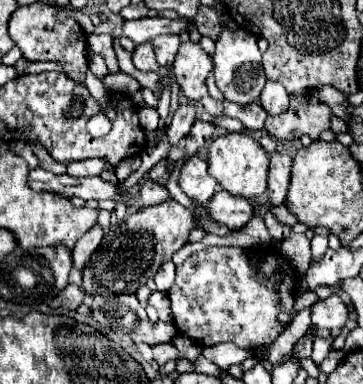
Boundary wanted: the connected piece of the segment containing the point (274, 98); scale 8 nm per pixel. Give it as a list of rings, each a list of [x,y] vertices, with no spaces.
[[[268,80],[262,94],[260,94],[260,104],[264,106],[264,110],[268,114],[276,116],[276,114],[282,114],[284,110],[288,110],[290,94],[286,92],[286,88],[282,84],[276,84],[276,82]]]

